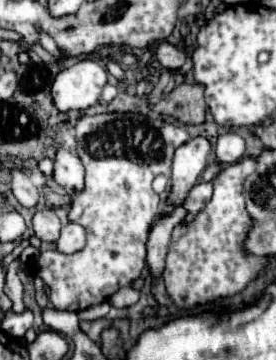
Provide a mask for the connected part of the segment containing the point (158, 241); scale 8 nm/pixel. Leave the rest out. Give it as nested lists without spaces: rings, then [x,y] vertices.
[[[183,207],[175,209],[171,215],[159,219],[151,233],[149,233],[149,241],[147,241],[147,265],[149,265],[149,273],[151,277],[161,277],[163,269],[165,269],[165,255],[167,255],[167,247],[169,247],[169,239],[171,239],[171,231],[177,223],[181,223],[185,219],[187,211]]]

